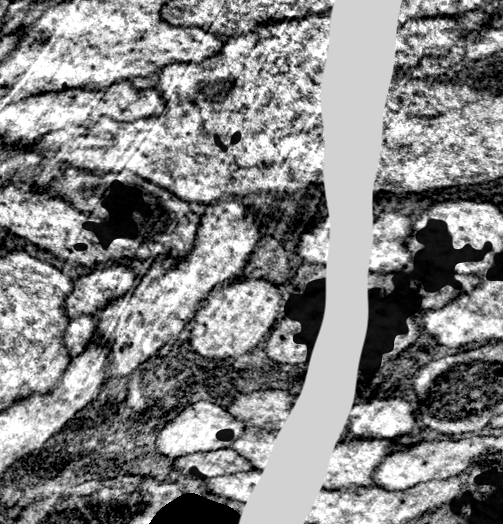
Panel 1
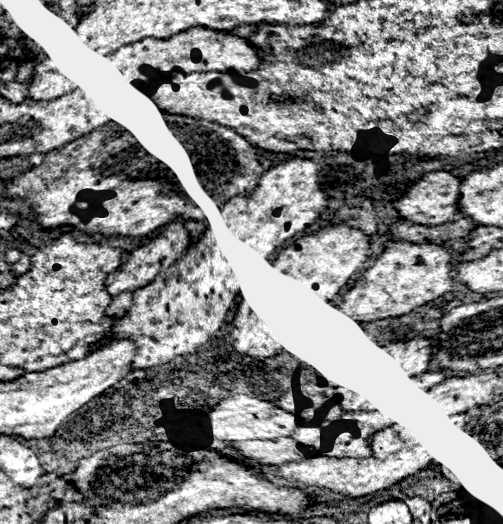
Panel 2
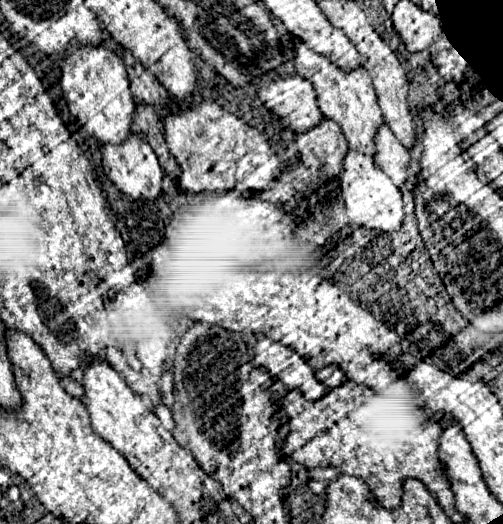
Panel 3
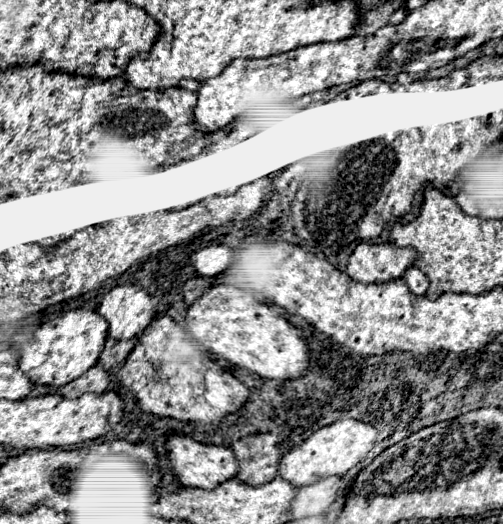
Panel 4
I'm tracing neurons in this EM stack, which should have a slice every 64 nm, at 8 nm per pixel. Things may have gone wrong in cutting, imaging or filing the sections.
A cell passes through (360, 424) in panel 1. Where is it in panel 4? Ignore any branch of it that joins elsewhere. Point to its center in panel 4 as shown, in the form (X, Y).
(195, 465)

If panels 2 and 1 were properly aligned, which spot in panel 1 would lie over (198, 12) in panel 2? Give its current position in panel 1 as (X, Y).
(125, 62)

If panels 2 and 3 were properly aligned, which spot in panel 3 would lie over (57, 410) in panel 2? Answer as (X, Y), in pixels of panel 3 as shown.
(460, 391)

